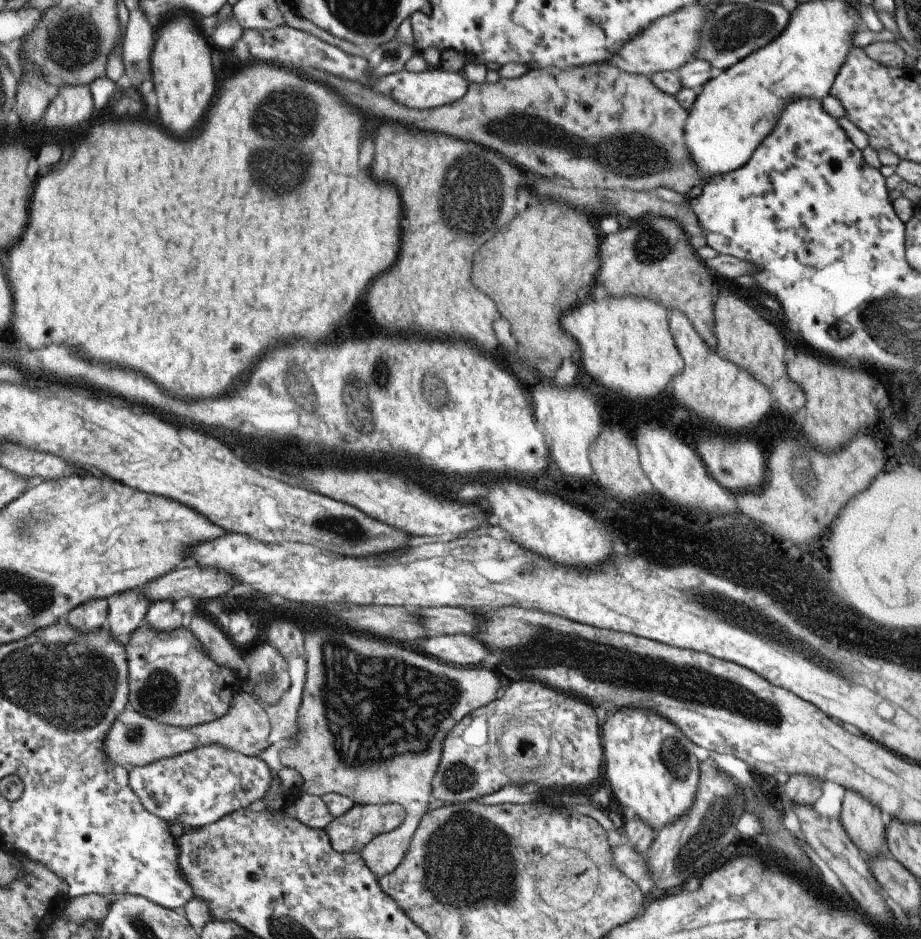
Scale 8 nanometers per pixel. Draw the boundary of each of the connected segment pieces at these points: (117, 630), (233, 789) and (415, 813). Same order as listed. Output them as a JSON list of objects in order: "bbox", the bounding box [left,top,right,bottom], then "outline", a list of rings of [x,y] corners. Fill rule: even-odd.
[{"bbox":[106,589,150,646],"outline":[[[135,589],[114,594],[110,601],[110,615],[106,627],[125,646],[131,640],[132,632],[142,627],[148,618],[150,600],[143,590]]]},{"bbox":[130,744,274,828],"outline":[[[212,744],[157,762],[130,768],[130,785],[140,796],[149,812],[164,818],[168,823],[183,822],[186,828],[213,824],[224,816],[264,800],[272,790],[274,772],[265,760],[250,757],[220,744]]]},{"bbox":[280,622,505,877],"outline":[[[317,622],[301,631],[307,672],[296,714],[295,746],[280,752],[281,762],[300,773],[303,793],[318,797],[335,793],[348,798],[351,805],[395,803],[406,810],[405,820],[396,829],[377,835],[359,852],[367,868],[380,877],[393,872],[401,862],[418,820],[427,811],[430,780],[440,761],[444,736],[467,713],[495,700],[505,680],[491,668],[449,664],[417,651],[412,645],[353,634],[332,626],[331,622],[328,625],[331,626]],[[369,758],[375,762],[369,764]]]}]

